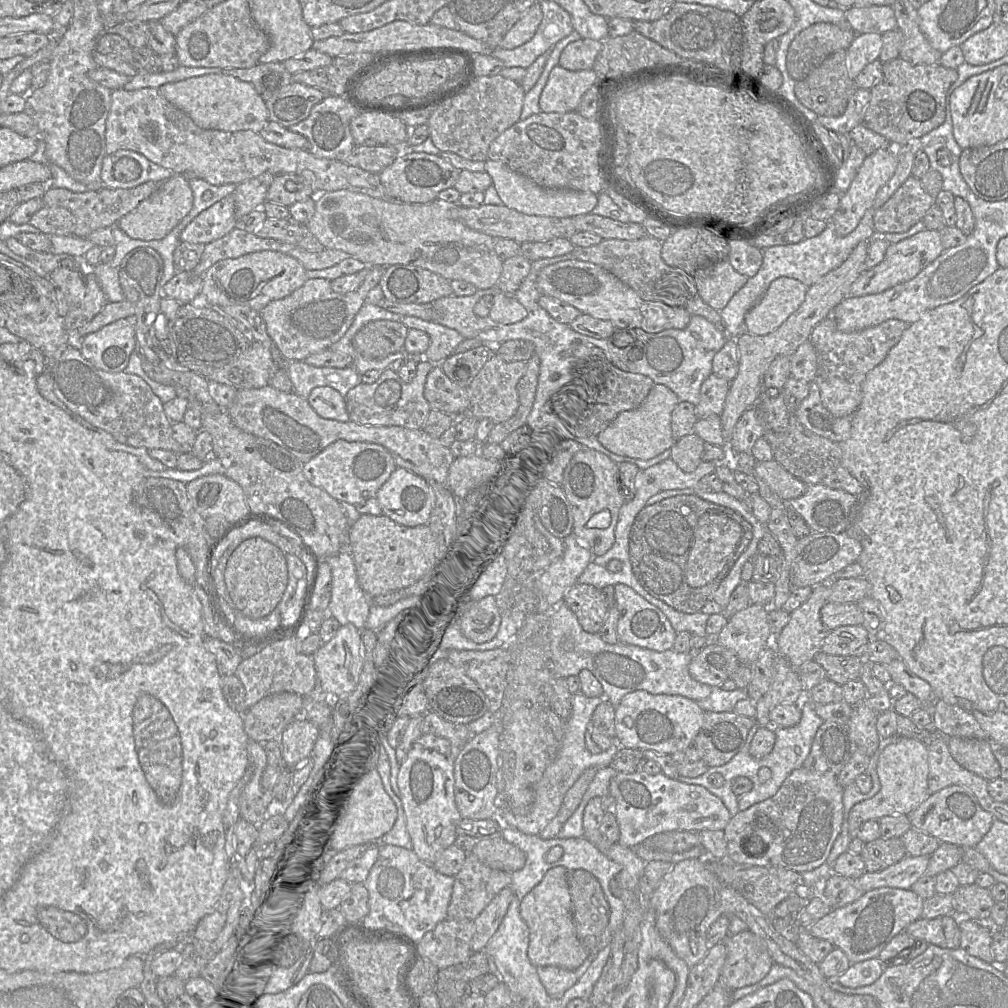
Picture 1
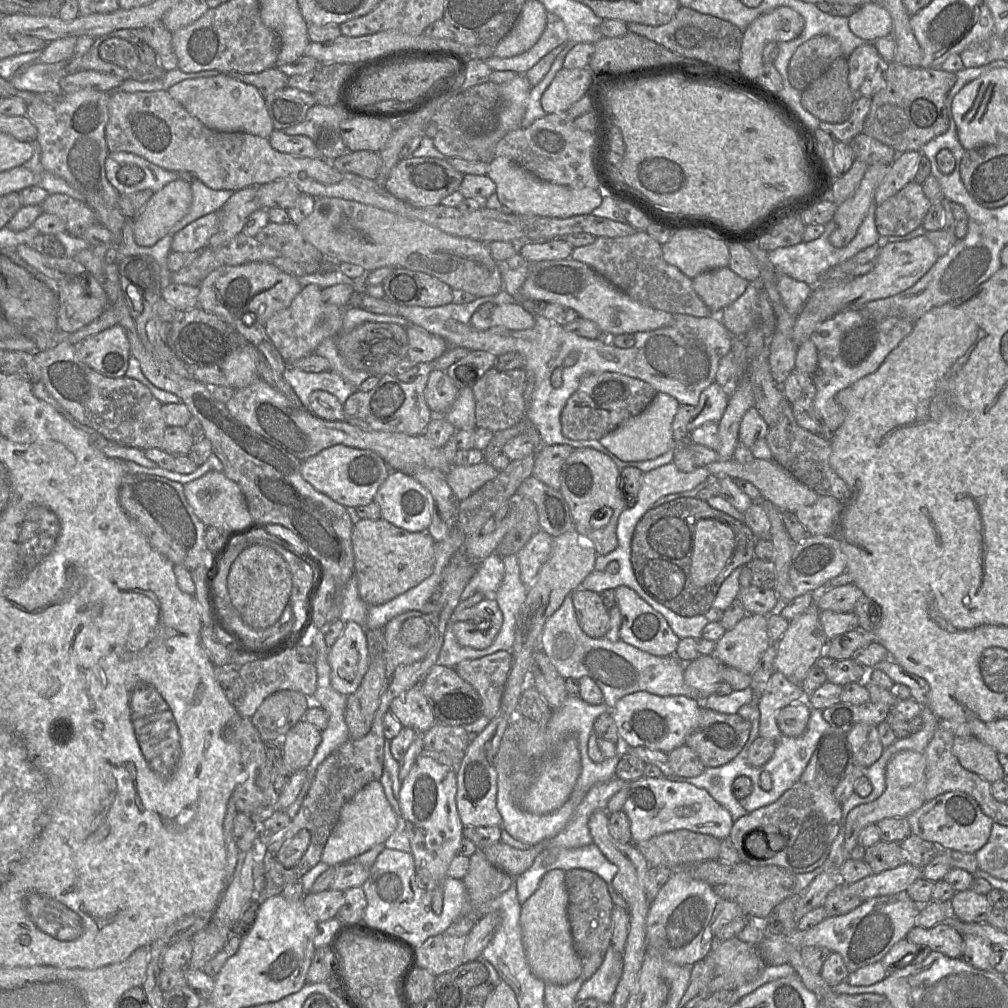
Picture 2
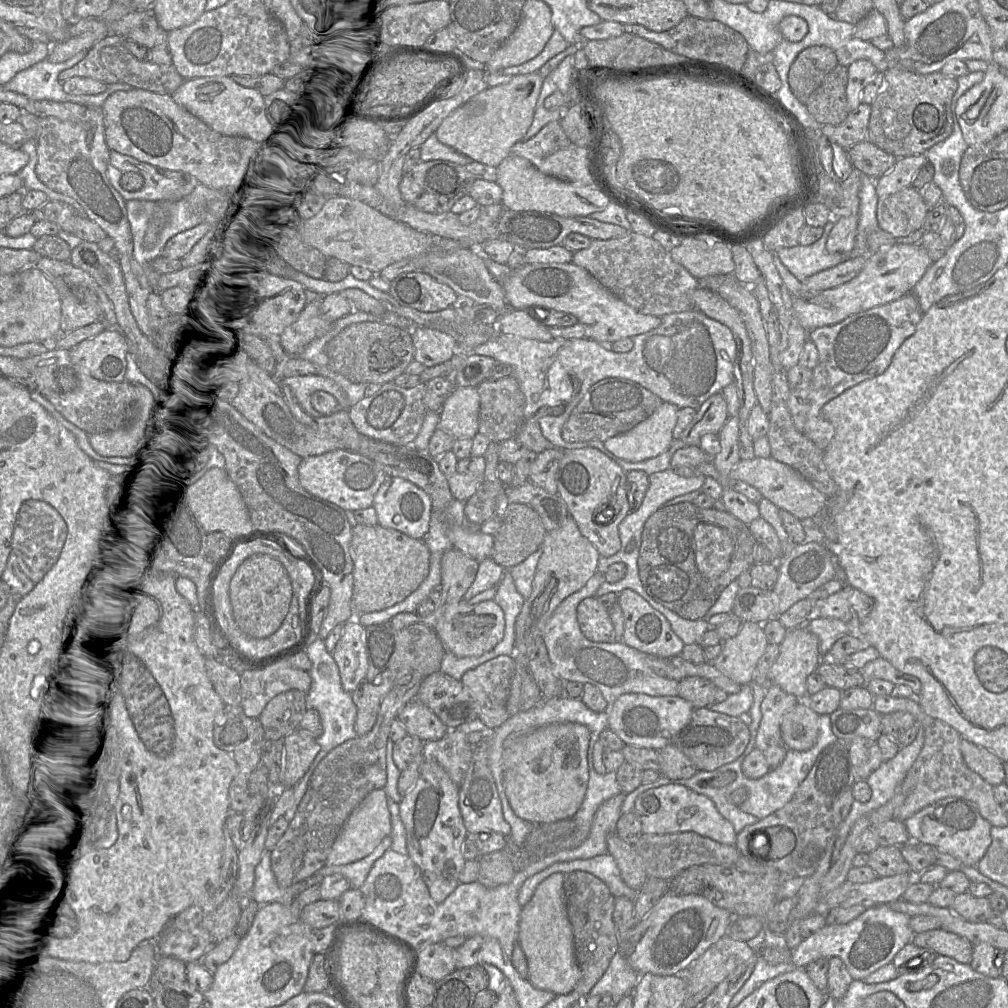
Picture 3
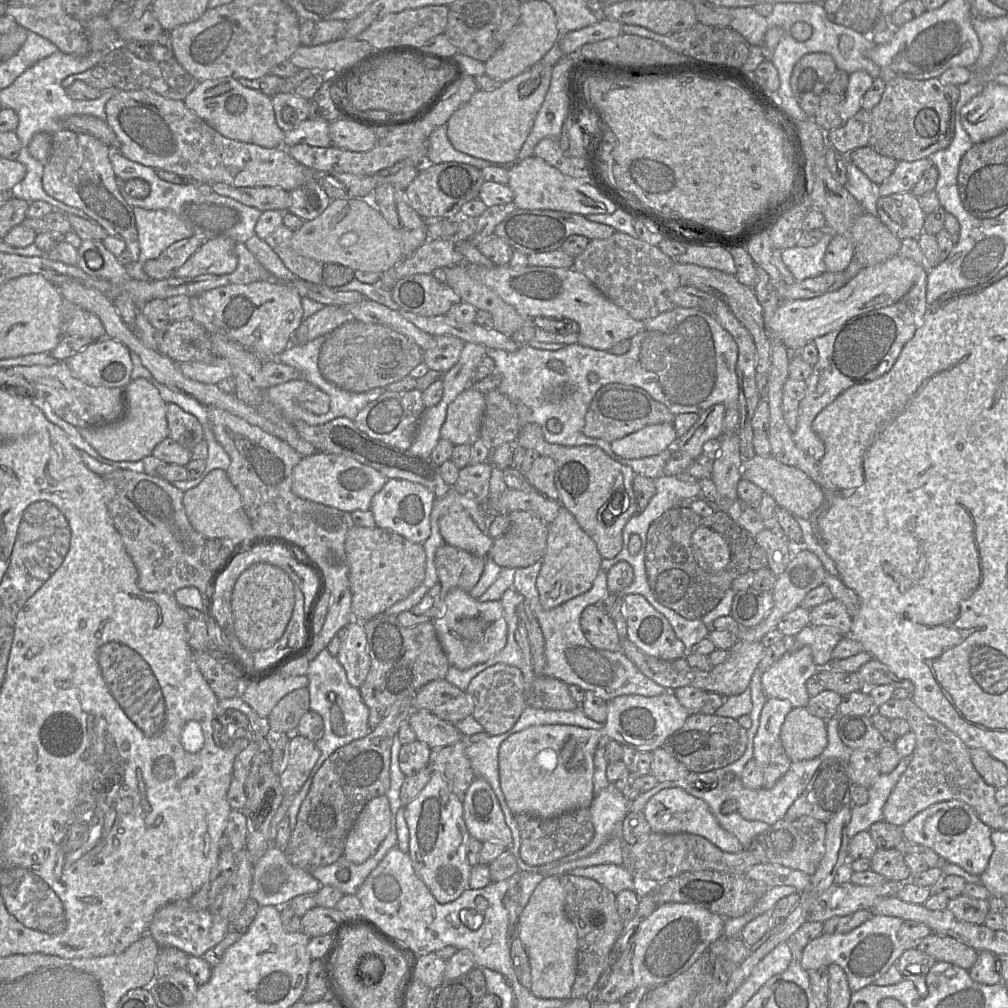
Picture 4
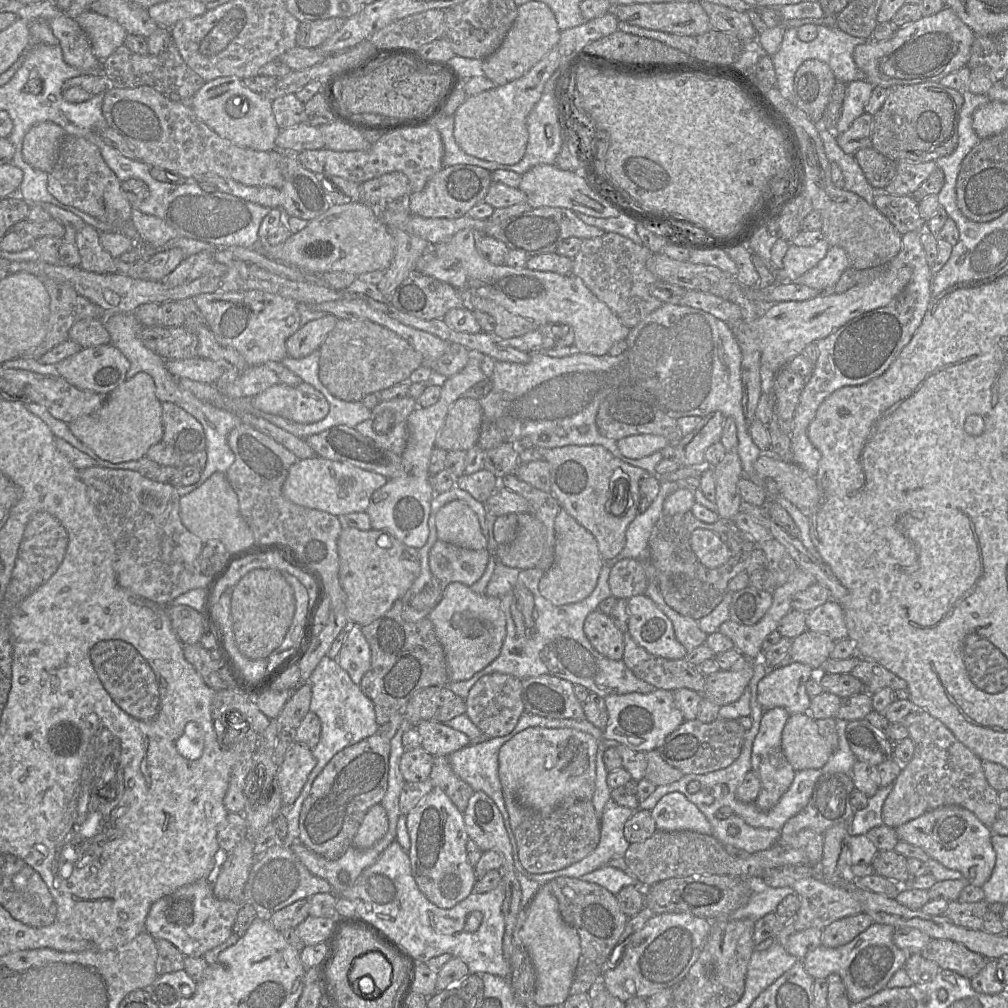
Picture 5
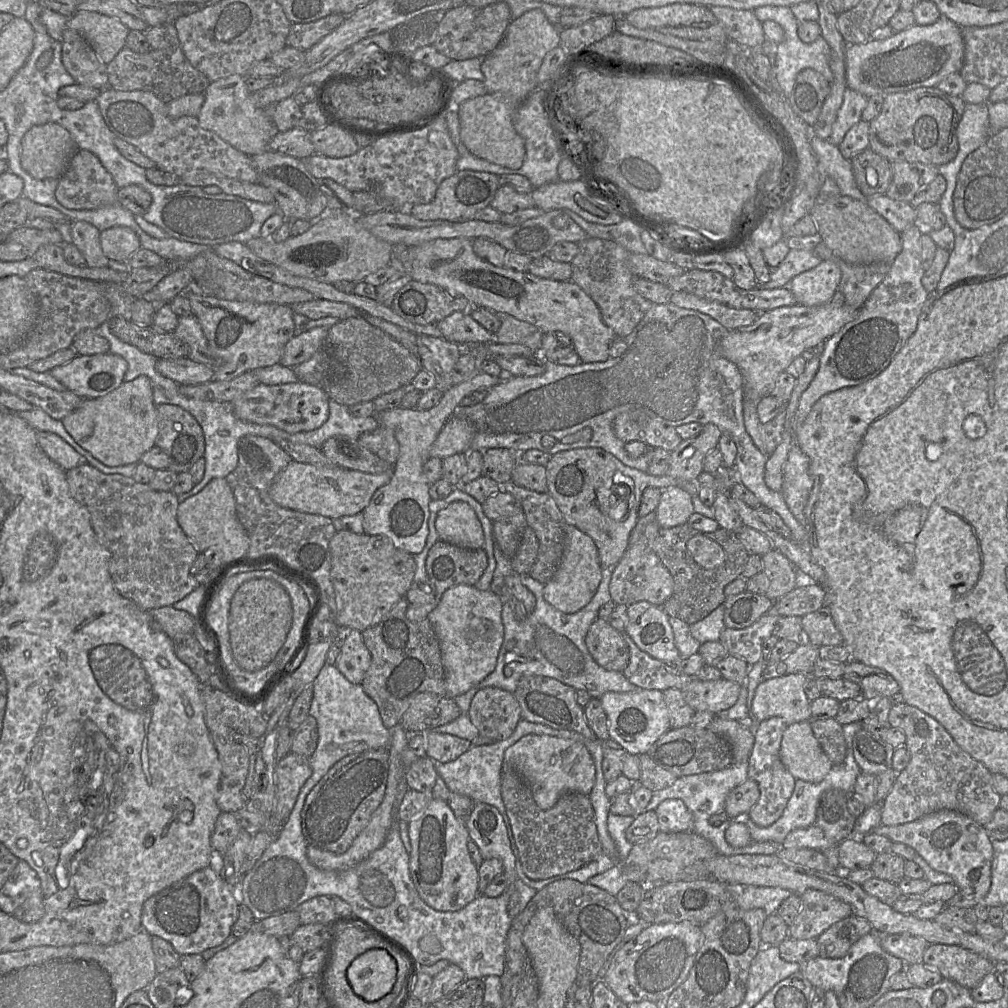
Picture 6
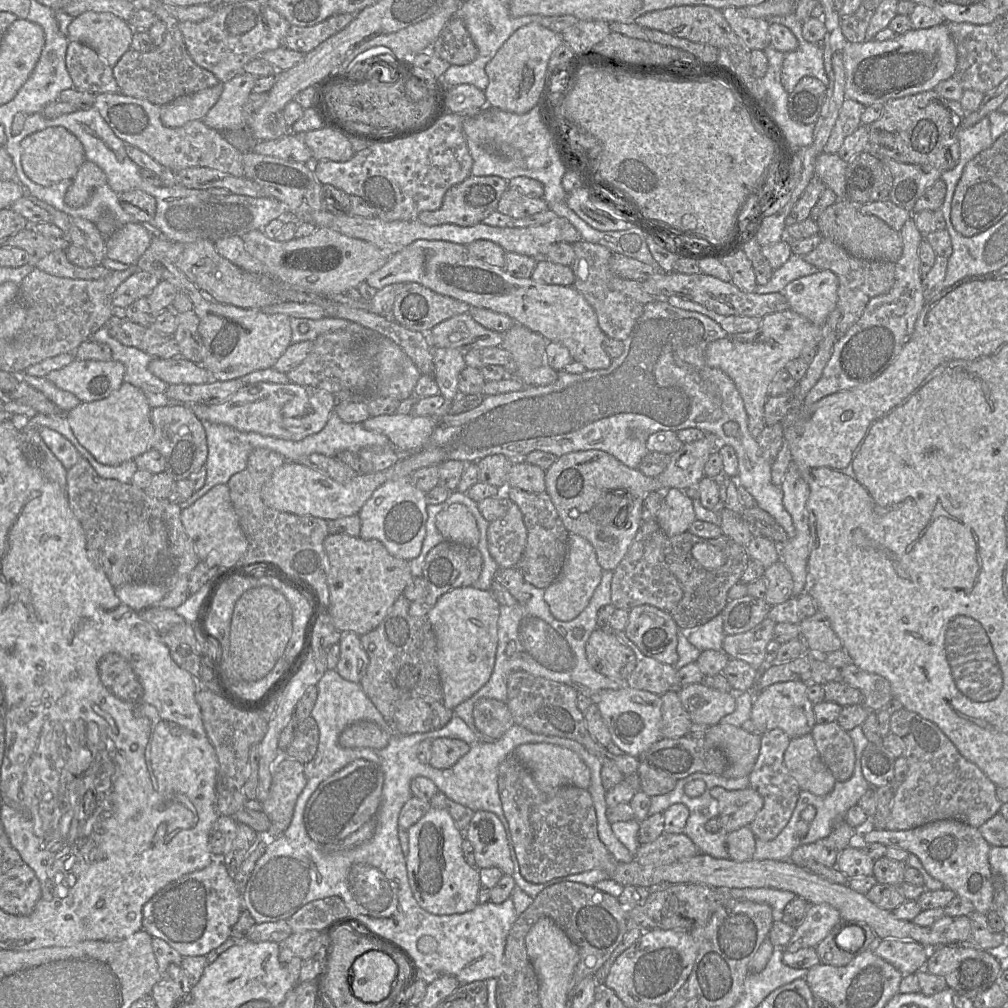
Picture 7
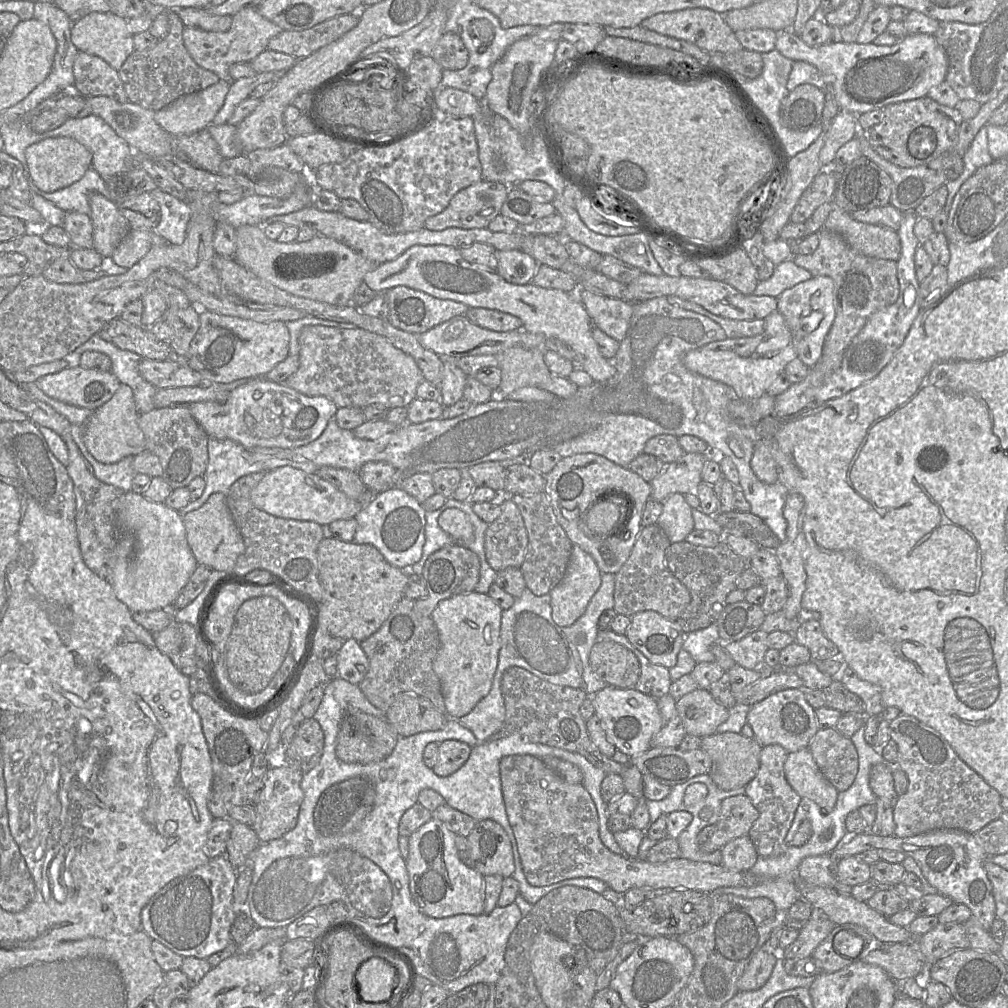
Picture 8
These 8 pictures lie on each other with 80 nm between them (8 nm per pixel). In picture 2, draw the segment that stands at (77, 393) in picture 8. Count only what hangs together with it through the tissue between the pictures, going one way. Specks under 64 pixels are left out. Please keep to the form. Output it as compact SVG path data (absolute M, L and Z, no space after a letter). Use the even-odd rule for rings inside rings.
M121 325L89 336L75 346L79 359L90 368L109 378L125 376L131 353L127 334Z

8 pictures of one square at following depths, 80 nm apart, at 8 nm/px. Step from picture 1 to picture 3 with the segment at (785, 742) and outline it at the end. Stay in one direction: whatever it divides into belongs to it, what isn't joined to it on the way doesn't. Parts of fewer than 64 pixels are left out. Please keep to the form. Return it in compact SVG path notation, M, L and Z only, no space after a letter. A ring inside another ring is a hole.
M819 715L819 737L816 744L807 751L796 751L788 749L783 762L775 769L771 769L759 781L752 782L747 777L738 778L732 785L732 793L738 788L747 791L746 800L738 807L741 811L751 814L758 819L765 818L779 810L792 800L796 790L806 778L819 753L829 744L835 742L837 737L832 731L830 715Z

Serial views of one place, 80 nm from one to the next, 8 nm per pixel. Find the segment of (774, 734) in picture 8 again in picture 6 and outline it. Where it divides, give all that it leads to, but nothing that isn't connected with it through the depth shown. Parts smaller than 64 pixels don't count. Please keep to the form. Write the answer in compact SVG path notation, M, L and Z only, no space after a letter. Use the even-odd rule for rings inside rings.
M793 673L761 681L755 691L752 700L751 712L759 722L772 717L782 718L787 725L810 721L811 710L810 703L805 691L804 685L810 675Z

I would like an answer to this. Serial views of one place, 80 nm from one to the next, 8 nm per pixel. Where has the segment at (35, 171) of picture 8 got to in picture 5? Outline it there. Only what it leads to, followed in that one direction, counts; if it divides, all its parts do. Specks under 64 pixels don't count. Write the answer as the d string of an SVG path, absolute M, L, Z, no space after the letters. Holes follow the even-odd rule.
M46 121L33 125L24 137L22 156L31 167L49 173L67 134L59 125Z

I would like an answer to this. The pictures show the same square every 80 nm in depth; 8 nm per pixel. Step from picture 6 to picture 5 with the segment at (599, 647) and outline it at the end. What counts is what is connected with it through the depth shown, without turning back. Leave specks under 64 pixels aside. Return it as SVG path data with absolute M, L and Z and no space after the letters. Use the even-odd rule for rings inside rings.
M599 610L591 612L584 622L584 633L591 646L604 657L622 660L624 637L609 616Z

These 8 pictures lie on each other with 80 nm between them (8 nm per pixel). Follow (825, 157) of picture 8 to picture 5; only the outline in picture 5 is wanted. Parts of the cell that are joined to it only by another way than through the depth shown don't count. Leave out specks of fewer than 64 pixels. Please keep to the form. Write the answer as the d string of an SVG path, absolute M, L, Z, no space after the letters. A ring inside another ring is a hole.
M856 80L847 84L840 116L834 127L836 135L847 131L853 121L864 113L864 107L870 99L873 88L866 80Z

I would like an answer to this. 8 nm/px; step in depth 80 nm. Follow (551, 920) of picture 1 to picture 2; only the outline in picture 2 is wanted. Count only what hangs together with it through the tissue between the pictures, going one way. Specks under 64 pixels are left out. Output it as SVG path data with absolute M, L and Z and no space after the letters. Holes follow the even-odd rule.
M551 870L542 878L537 890L521 906L520 925L527 962L532 972L545 982L567 985L581 975L582 964L574 948L568 920L566 872Z

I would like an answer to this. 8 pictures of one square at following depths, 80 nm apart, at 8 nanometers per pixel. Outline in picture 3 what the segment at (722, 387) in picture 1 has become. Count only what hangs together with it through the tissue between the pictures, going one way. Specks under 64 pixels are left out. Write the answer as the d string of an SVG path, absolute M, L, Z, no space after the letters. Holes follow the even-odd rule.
M722 393L709 397L681 435L685 446L698 445L705 434L719 434L728 420L727 404Z

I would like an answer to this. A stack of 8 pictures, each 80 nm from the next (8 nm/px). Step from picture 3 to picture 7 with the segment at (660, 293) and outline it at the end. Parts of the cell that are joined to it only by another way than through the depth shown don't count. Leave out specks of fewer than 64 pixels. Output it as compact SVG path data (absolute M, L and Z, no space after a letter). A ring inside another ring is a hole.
M581 240L573 245L575 258L571 265L575 279L573 286L593 307L601 330L610 338L624 341L644 311L644 305L611 288L614 273L610 268L612 252L605 246Z

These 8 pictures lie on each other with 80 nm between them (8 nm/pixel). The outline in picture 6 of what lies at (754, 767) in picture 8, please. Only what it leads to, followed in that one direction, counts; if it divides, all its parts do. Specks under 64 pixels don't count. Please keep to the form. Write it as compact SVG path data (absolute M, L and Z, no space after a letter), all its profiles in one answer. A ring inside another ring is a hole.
M717 715L708 729L727 739L731 746L733 762L748 762L755 740L755 734L751 730L744 728L737 720L722 719Z

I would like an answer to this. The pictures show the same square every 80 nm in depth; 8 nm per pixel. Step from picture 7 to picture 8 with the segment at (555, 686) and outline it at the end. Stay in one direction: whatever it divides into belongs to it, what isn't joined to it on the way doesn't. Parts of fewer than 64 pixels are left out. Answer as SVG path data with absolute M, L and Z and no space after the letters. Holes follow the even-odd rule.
M521 667L508 668L501 682L506 717L504 727L518 733L525 740L564 749L584 756L592 765L606 774L622 775L630 764L620 764L603 755L592 743L580 706L588 695L581 689L559 686L543 680Z

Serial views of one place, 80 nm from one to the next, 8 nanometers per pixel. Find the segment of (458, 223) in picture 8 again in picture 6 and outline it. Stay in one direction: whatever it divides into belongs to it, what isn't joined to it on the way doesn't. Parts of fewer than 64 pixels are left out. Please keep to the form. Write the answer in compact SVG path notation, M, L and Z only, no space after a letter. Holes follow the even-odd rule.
M473 170L456 171L441 182L430 203L413 206L410 209L410 214L424 221L465 222L472 220L479 210L490 206L499 186L499 176L496 174Z

